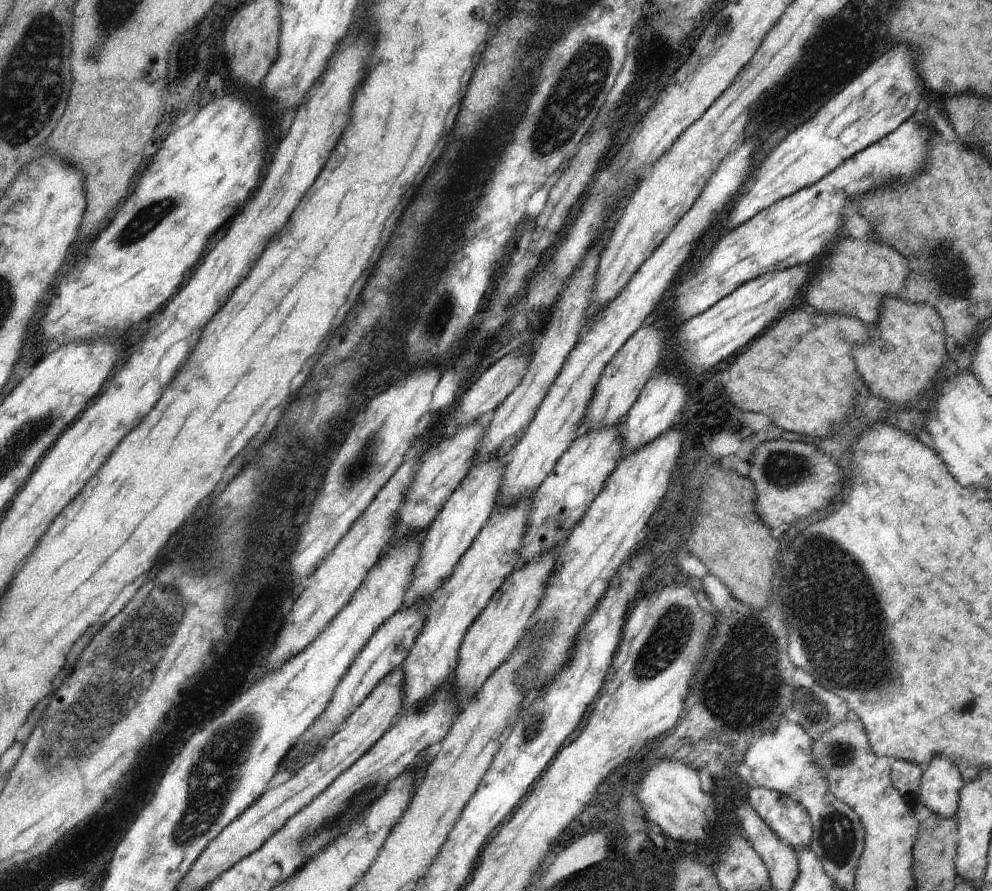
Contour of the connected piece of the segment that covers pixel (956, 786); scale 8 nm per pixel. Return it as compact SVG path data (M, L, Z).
M941 754L933 756L921 773L916 803L941 818L951 818L957 812L959 790L963 783L953 762Z

